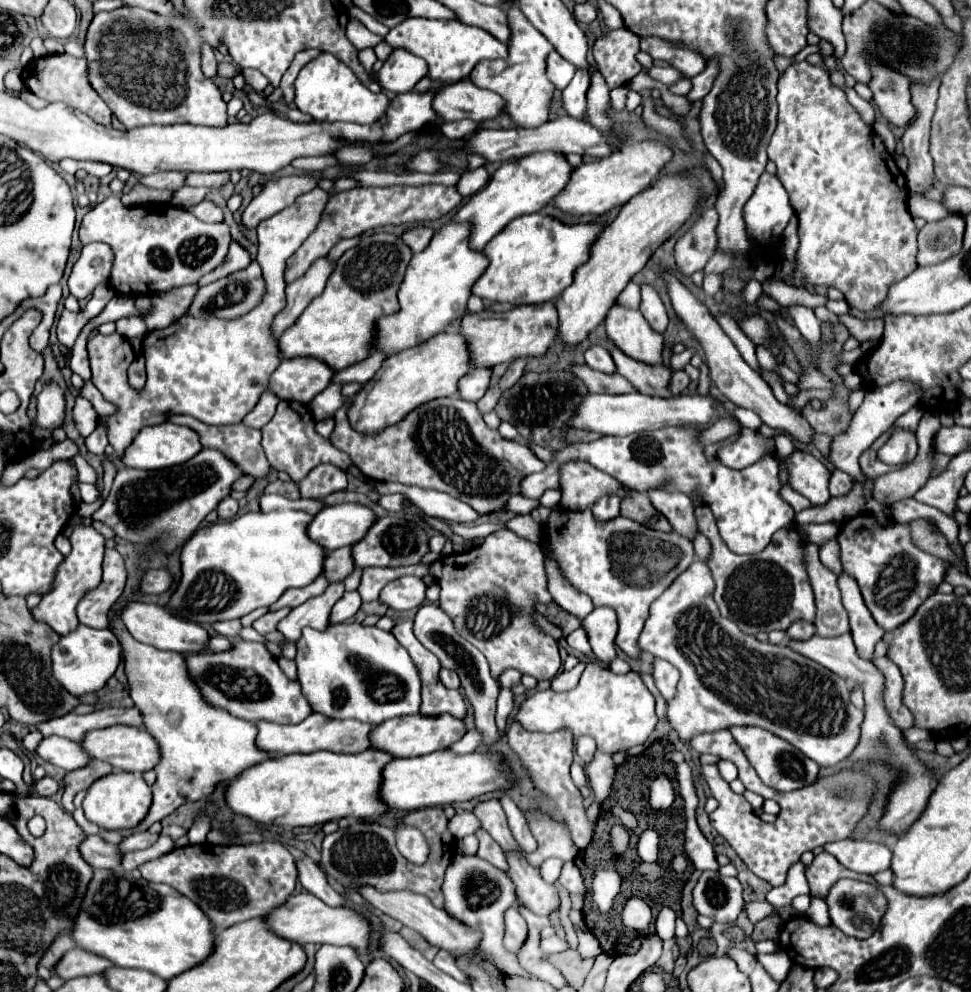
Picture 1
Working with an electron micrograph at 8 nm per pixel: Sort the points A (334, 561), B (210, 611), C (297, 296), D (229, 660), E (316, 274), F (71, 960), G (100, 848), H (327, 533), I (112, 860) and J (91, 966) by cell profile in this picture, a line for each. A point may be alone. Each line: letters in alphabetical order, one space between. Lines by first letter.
A
B
C E
D
F J
G I
H

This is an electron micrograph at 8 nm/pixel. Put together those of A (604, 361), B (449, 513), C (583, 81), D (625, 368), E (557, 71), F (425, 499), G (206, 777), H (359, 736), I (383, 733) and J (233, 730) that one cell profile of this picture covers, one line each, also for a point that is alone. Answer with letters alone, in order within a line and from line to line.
A
B F
C
D
E
G J
H
I

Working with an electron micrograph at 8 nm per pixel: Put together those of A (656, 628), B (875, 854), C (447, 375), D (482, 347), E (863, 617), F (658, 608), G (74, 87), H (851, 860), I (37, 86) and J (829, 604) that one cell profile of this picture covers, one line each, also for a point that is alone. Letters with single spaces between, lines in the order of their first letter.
A F
B H
C
D
E
G I
J

